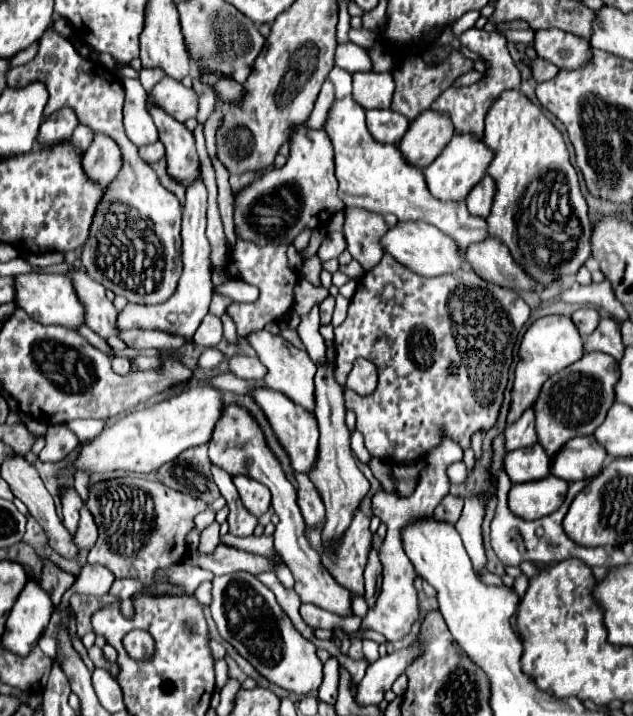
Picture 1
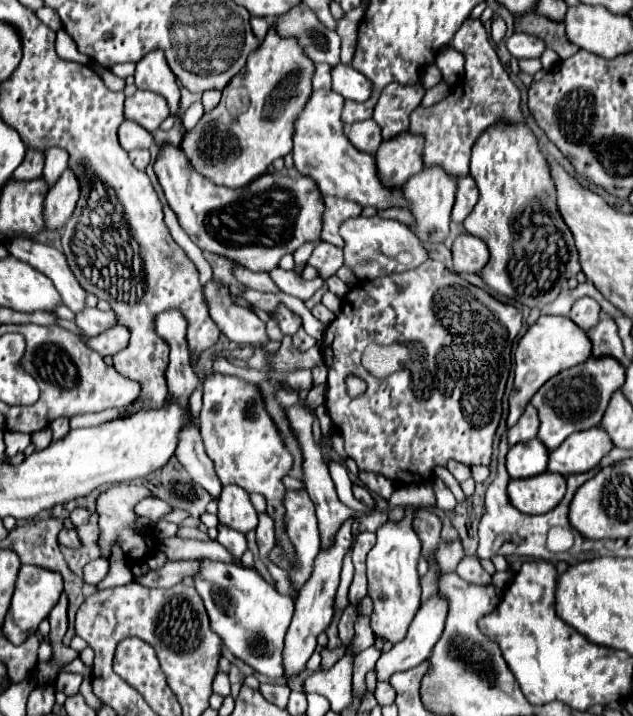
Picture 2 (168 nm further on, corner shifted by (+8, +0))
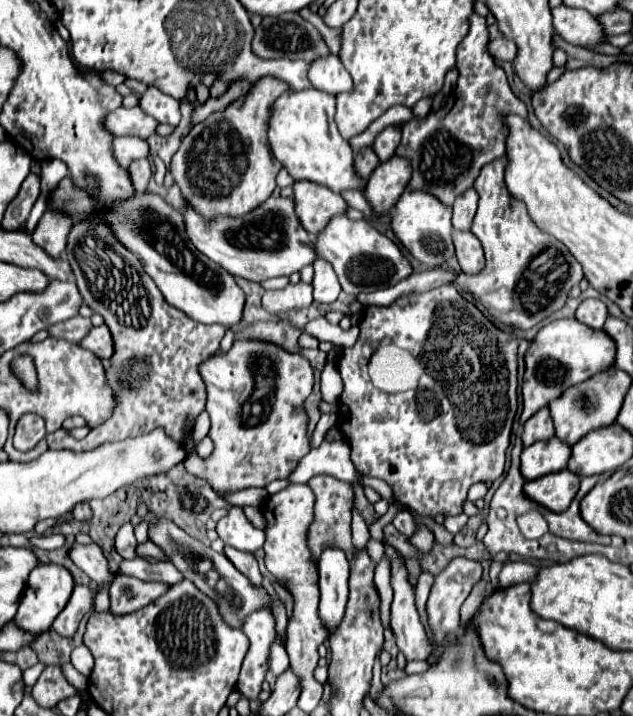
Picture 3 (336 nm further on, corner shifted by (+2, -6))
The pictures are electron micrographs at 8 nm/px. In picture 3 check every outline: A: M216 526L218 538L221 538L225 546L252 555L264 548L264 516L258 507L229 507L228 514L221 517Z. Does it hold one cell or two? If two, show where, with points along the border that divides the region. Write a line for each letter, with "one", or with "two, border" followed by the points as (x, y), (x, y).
A: two, border (242, 508), (243, 515), (253, 525), (263, 529)

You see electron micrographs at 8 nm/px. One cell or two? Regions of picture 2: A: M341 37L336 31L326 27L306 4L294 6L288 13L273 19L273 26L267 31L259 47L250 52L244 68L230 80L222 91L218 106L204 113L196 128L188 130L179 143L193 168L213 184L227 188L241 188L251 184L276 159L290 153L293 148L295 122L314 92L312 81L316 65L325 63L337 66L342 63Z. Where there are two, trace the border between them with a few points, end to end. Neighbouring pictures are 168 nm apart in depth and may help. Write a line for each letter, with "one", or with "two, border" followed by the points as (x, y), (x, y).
A: two, border (273, 26), (284, 36), (294, 37), (315, 65)

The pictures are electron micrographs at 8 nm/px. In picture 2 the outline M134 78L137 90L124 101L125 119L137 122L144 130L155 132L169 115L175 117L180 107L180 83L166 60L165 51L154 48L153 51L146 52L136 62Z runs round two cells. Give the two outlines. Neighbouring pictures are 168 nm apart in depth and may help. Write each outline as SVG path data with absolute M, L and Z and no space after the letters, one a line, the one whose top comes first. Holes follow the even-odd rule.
M154 48L136 62L135 86L139 90L152 90L165 97L169 103L170 115L174 116L180 107L180 83L165 57L165 51Z
M137 89L131 97L126 97L124 115L125 119L137 122L152 133L170 115L169 103L157 92Z

